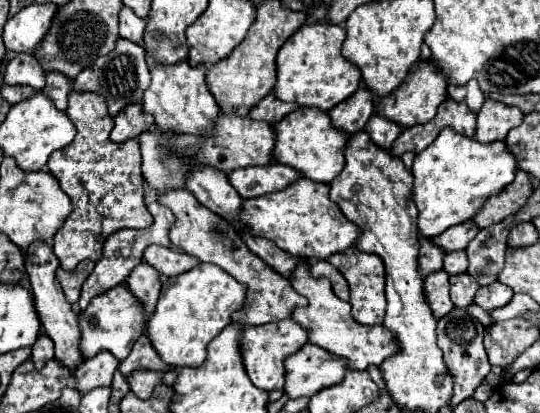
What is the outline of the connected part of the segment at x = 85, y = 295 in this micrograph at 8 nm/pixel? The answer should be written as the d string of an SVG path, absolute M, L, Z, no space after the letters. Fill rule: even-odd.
M159 201L149 203L149 211L151 211L151 215L153 215L153 225L151 225L151 227L147 227L147 229L121 229L121 231L117 231L117 233L113 233L113 235L107 237L105 247L103 247L103 257L97 261L93 273L87 277L87 281L85 281L83 289L81 289L81 299L79 299L79 309L81 309L81 311L89 305L89 301L91 301L95 295L105 293L105 291L113 289L113 287L119 285L119 283L125 283L127 277L129 277L129 273L131 273L131 269L141 263L143 251L145 251L149 245L159 243L159 245L163 245L163 247L171 247L169 229L171 229L171 225L175 223L173 211L171 211L169 207L165 207L165 205L161 205Z

